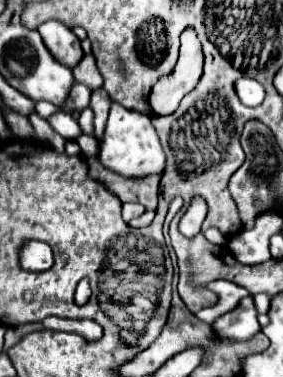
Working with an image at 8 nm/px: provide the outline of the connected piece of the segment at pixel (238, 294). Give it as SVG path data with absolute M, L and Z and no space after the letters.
M216 280L212 284L208 284L208 288L218 296L218 302L214 306L208 306L204 310L200 310L196 316L200 320L204 320L206 324L212 324L212 320L216 320L218 316L222 316L224 312L230 312L236 308L236 304L244 298L250 296L250 292L246 288L240 288L238 284L232 284L228 280Z

